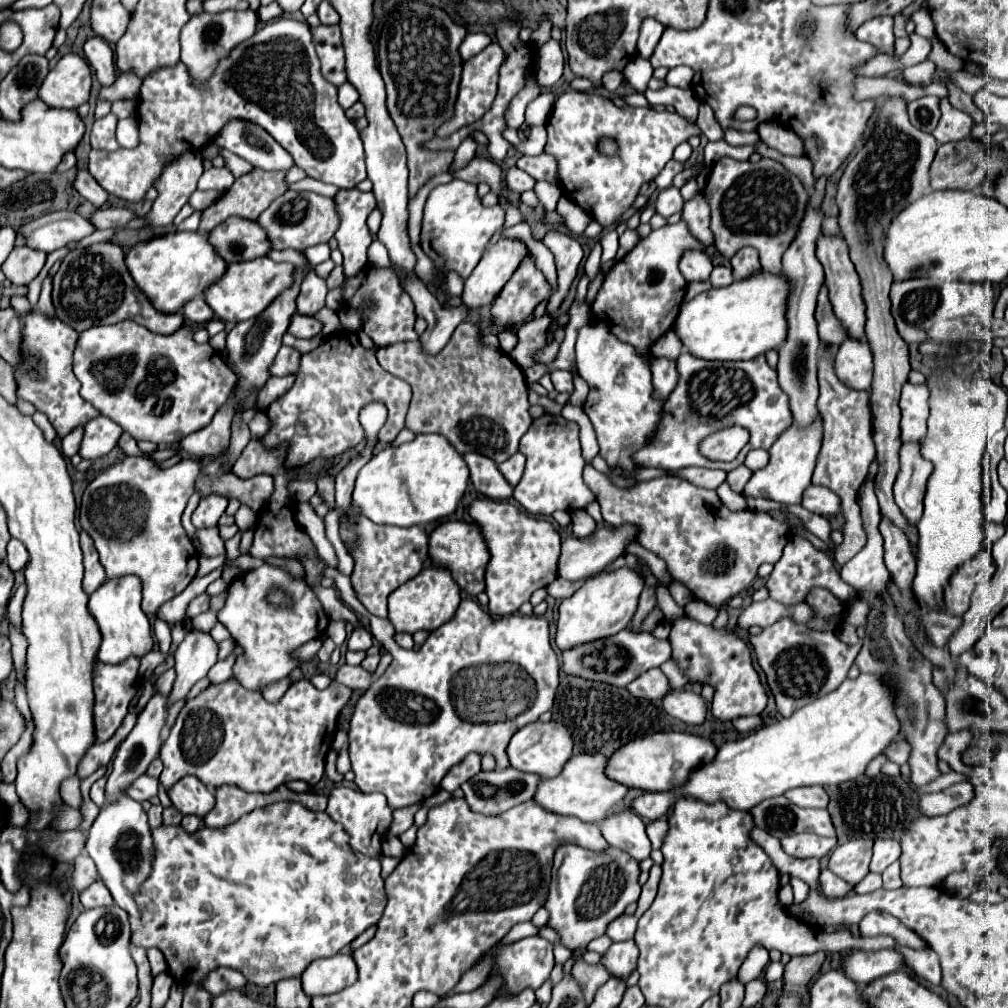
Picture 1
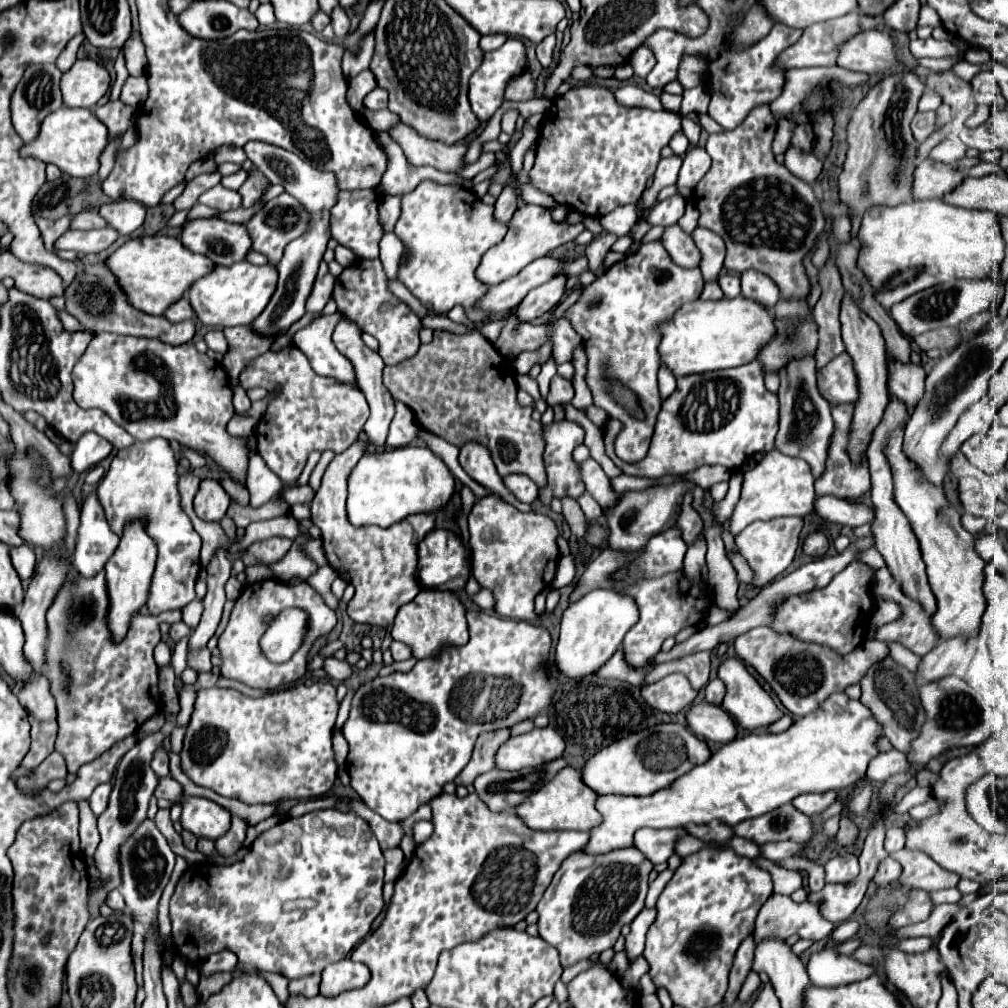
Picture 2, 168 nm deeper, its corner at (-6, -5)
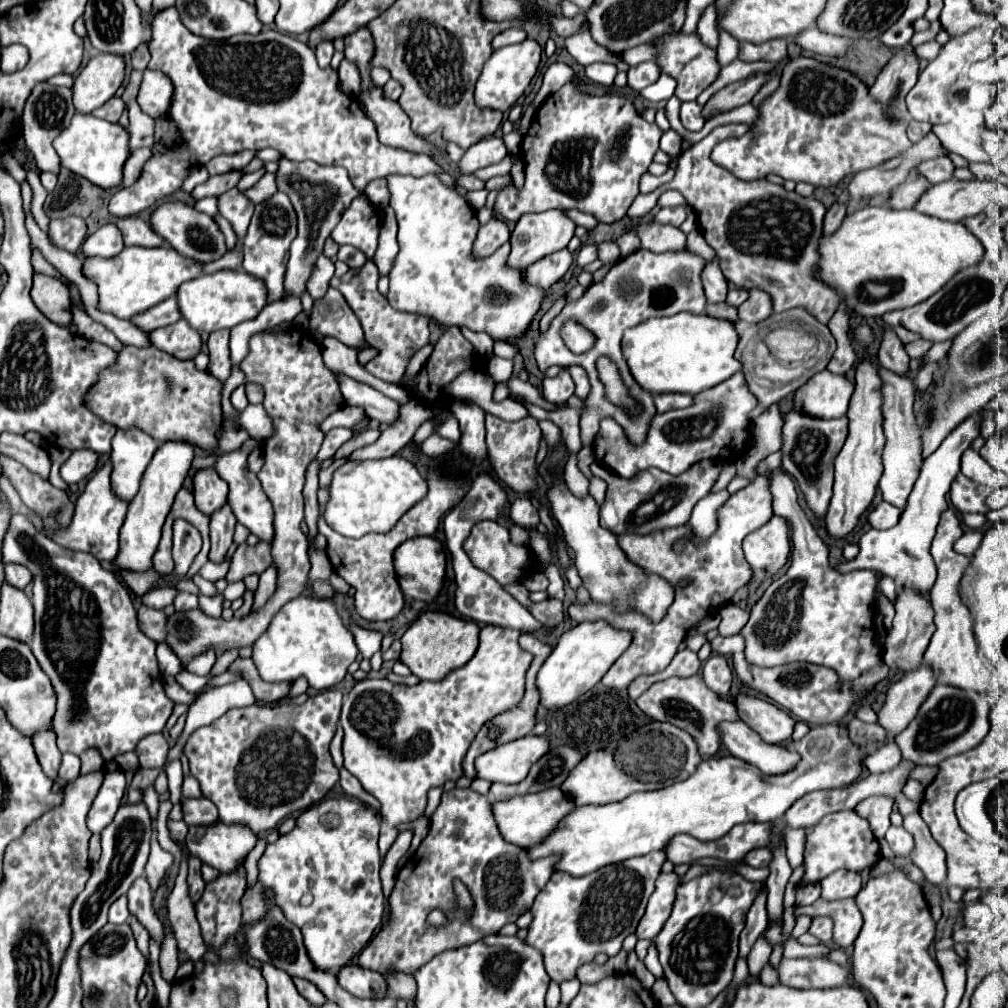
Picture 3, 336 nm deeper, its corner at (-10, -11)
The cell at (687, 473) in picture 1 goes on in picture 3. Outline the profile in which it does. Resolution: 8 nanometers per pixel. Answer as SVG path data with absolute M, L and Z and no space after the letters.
M600 478L590 480L590 496L592 496L598 504L602 504L602 500L604 500L604 496L606 496L606 482L600 480Z

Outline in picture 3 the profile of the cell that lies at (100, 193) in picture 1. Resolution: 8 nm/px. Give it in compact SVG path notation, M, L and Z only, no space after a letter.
M126 216L126 218L116 218L114 224L124 236L126 246L162 246L162 238L150 228L148 222L144 222L138 216Z

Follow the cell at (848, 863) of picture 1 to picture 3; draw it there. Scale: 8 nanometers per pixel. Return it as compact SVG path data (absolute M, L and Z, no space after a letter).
M850 870L832 872L820 884L822 884L822 898L826 898L826 900L850 898L850 896L856 896L860 892L860 888L862 888L860 874L850 872Z

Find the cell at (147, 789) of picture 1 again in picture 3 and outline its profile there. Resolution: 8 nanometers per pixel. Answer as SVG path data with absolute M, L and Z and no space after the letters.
M182 796L180 804L182 804L182 812L184 812L184 822L188 826L194 826L194 824L206 826L218 818L218 810L208 798L186 798L186 796Z

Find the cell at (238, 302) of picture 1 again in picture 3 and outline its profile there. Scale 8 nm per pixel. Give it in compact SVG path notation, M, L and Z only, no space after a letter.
M218 270L214 274L184 282L178 288L178 306L182 318L198 332L214 332L224 328L230 330L244 320L254 320L266 306L266 300L268 290L264 280L258 280L244 270Z

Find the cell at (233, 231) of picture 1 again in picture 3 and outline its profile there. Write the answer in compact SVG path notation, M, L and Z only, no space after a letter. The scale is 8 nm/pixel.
M182 202L162 204L162 206L152 214L150 224L152 224L154 232L160 234L162 238L166 238L172 248L176 248L182 256L192 258L192 260L196 260L196 262L206 264L206 262L220 260L220 258L226 254L226 250L228 250L228 248L226 248L224 234L222 234L222 230L218 228L218 224L216 224L210 216L206 216L206 214L202 214L202 212L186 206L186 204L182 204Z

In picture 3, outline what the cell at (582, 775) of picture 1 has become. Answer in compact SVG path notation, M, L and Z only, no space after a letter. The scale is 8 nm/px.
M548 788L546 792L516 796L504 802L494 802L494 818L498 822L498 828L504 840L510 840L512 844L522 848L530 848L546 840L544 836L550 836L550 832L558 828L560 820L564 820L574 808L576 808L574 800L570 800L570 796L566 796L560 788Z

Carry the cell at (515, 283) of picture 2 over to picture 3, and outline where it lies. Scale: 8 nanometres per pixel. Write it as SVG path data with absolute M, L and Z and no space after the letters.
M565 248L558 251L558 254L544 256L542 260L528 266L522 274L522 280L526 280L526 284L536 284L536 288L548 290L570 268L572 268L572 254Z

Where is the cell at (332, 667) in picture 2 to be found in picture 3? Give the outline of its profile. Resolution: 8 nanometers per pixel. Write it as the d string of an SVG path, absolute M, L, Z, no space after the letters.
M294 598L284 604L276 616L272 618L266 632L254 642L254 664L260 676L266 682L282 682L282 680L296 680L298 676L306 676L310 688L314 690L328 690L344 680L348 666L356 660L358 648L354 644L352 632L342 624L332 600L316 600L316 598Z

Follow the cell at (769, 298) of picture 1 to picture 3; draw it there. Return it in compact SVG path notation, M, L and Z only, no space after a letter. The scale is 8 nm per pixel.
M680 312L668 318L650 318L640 326L626 330L622 350L628 358L628 366L636 382L652 394L698 394L742 370L742 364L734 358L738 340L740 334L736 324L730 320L712 318L708 314Z

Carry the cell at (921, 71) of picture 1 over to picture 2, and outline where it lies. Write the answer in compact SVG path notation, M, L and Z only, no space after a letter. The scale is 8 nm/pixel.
M962 60L962 62L956 63L956 66L954 66L954 72L956 72L956 74L960 74L963 80L970 82L978 72L990 70L994 62L996 62L996 60L990 60L990 62L986 62L986 64L972 64Z

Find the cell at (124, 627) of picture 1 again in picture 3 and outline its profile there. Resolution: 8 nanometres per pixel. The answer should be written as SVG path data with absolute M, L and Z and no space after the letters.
M164 442L156 450L150 466L144 472L140 492L130 502L124 526L120 528L120 552L118 552L116 560L101 562L103 568L112 570L116 574L122 570L128 570L128 572L152 570L152 558L158 550L162 526L170 512L170 504L174 502L174 496L182 488L182 482L190 470L192 458L194 458L194 446L190 446L186 442Z

